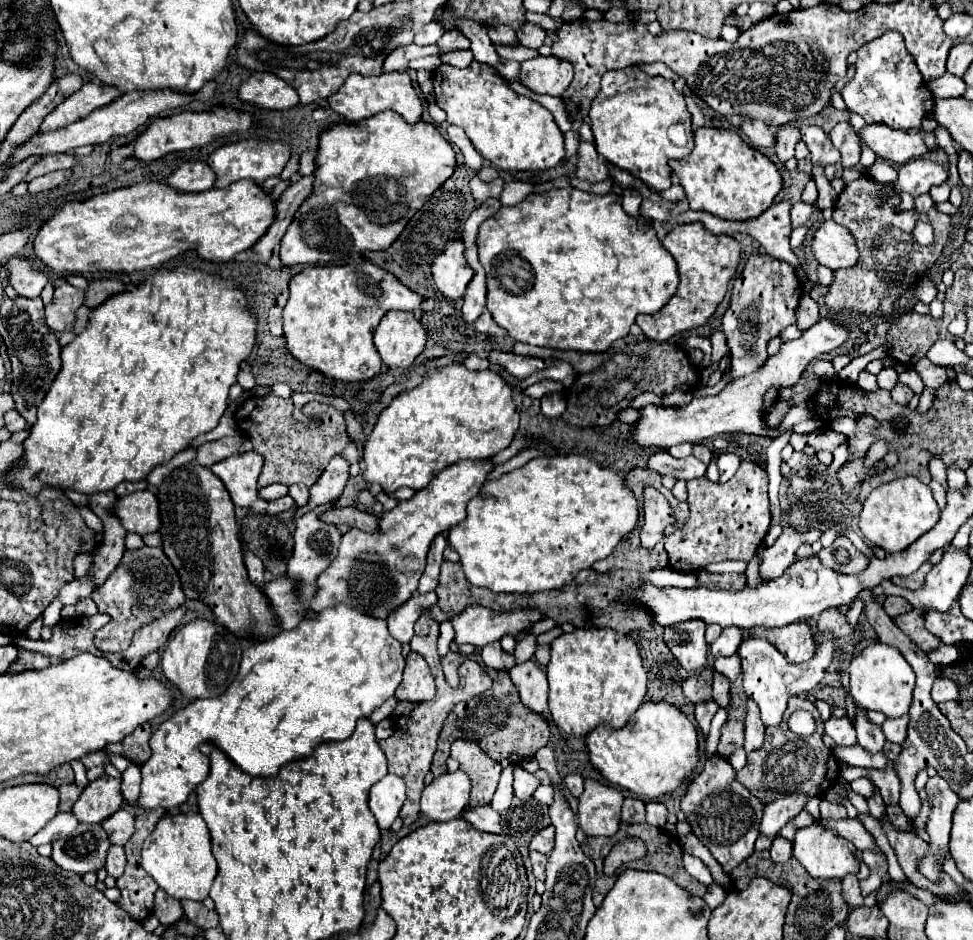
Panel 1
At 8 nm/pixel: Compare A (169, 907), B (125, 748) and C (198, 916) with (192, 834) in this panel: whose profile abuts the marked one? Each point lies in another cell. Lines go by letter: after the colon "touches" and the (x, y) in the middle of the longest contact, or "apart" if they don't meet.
A: touches (169, 894)
B: apart
C: touches (191, 900)

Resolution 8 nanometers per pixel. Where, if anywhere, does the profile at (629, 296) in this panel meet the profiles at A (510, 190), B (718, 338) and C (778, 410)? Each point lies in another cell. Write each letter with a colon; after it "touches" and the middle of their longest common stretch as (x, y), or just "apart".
A: touches (517, 203)
B: apart
C: apart

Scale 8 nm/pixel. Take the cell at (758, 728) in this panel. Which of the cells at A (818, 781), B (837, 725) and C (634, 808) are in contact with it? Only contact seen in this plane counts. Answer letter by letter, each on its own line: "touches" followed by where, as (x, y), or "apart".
A: touches (763, 742)
B: apart
C: apart

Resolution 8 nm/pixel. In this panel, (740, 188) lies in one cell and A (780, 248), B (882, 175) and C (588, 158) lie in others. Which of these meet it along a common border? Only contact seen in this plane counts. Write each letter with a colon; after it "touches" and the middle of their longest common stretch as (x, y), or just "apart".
A: touches (733, 220)
B: apart
C: apart

